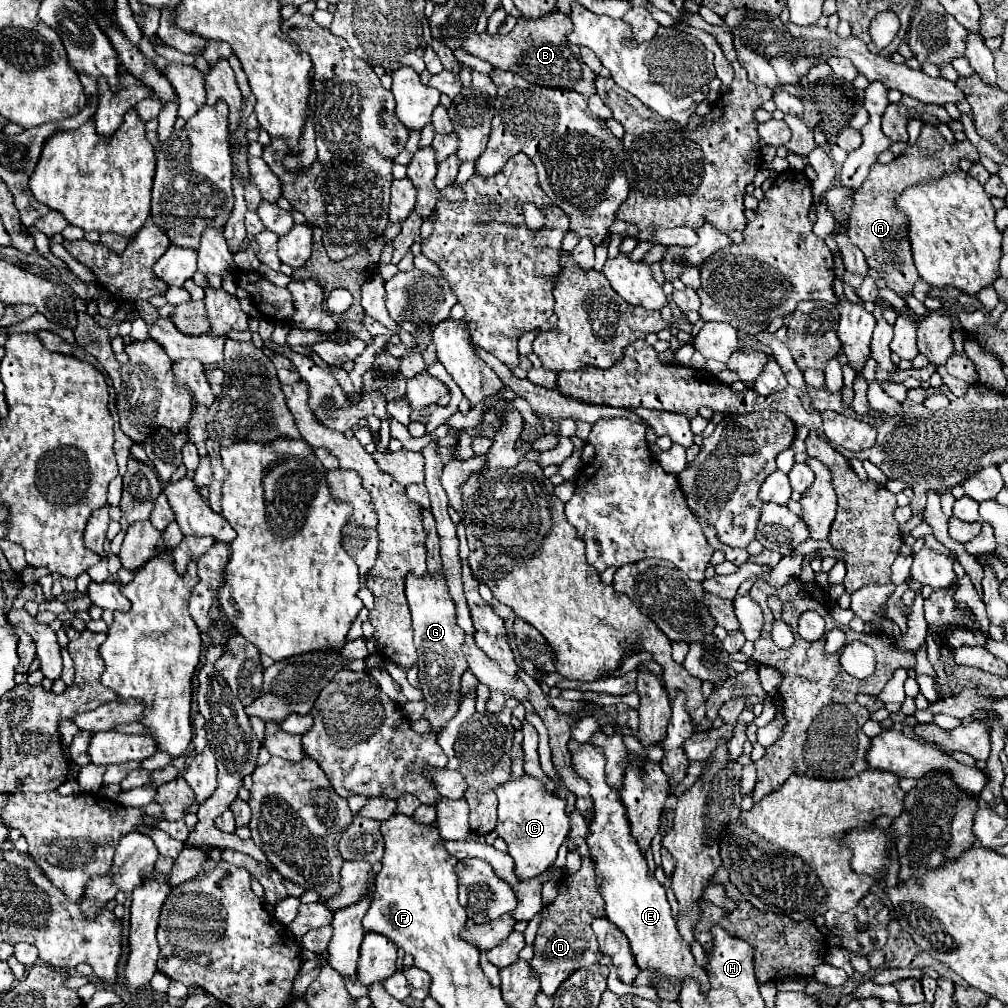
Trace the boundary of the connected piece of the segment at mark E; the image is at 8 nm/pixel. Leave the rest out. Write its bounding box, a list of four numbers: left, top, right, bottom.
[567,739,709,991]

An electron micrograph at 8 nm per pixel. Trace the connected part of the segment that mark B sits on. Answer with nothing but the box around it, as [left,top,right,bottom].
[461,11,595,97]

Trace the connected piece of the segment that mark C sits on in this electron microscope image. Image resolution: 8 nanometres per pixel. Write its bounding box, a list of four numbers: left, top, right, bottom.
[495,775,569,879]

